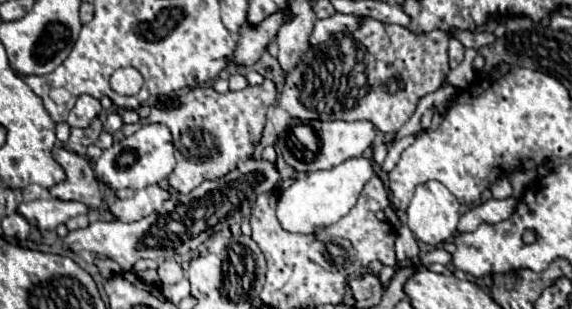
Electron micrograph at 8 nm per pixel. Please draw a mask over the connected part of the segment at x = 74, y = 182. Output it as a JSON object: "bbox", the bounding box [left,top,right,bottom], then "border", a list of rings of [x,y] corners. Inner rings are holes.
{"bbox":[49,146,103,210],"border":[[[63,146],[53,148],[55,160],[63,166],[67,178],[61,184],[55,184],[49,194],[59,200],[75,200],[85,204],[89,210],[97,210],[103,202],[103,194],[99,188],[99,182],[95,178],[95,172],[91,168],[91,162],[71,150],[65,150]]]}

